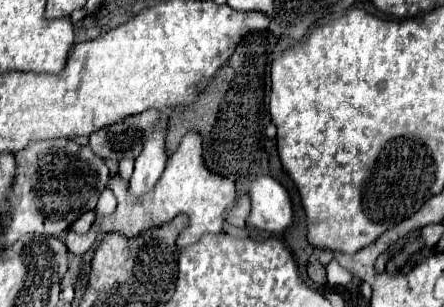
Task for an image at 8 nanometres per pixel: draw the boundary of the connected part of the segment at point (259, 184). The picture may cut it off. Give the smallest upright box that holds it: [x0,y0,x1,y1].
[247,175,293,233]

